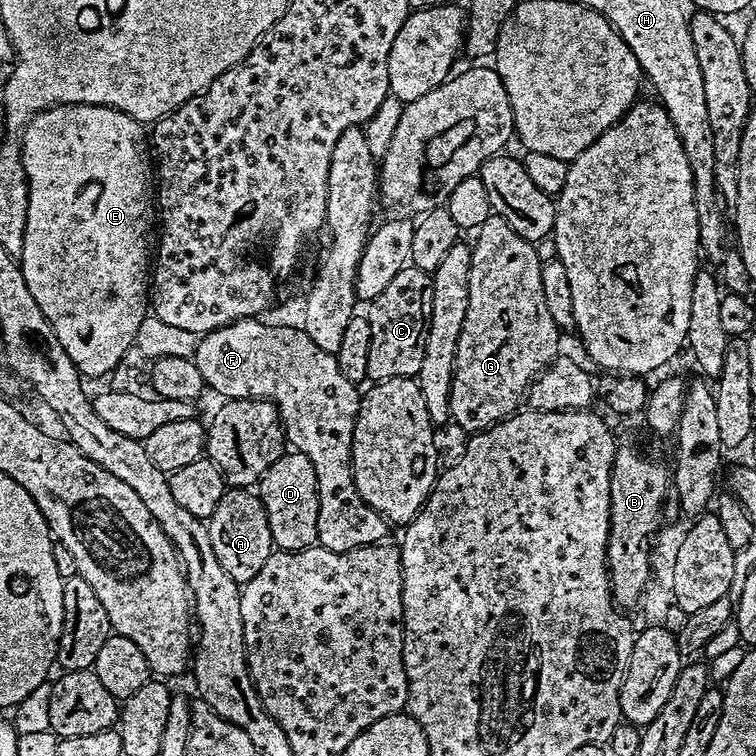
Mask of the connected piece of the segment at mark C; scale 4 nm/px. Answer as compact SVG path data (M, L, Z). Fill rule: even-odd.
M405 266L387 283L380 294L367 305L366 315L370 322L370 362L368 380L379 382L394 378L416 378L422 370L422 358L426 358L426 338L430 330L430 310L434 302L434 286L431 275L420 268Z

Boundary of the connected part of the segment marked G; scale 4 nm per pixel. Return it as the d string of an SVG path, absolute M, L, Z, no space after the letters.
M492 215L482 222L482 226L475 229L476 241L471 241L472 261L470 262L470 282L468 283L468 309L466 310L466 322L462 322L462 334L458 338L458 350L456 351L456 369L452 375L452 389L450 390L450 420L454 425L465 428L465 433L481 432L512 415L521 407L516 395L523 393L529 387L533 378L541 371L542 366L556 359L560 344L561 329L556 327L554 318L550 318L550 310L546 310L546 294L542 294L542 274L540 273L541 260L536 253L535 243L522 238L502 219L501 216Z

